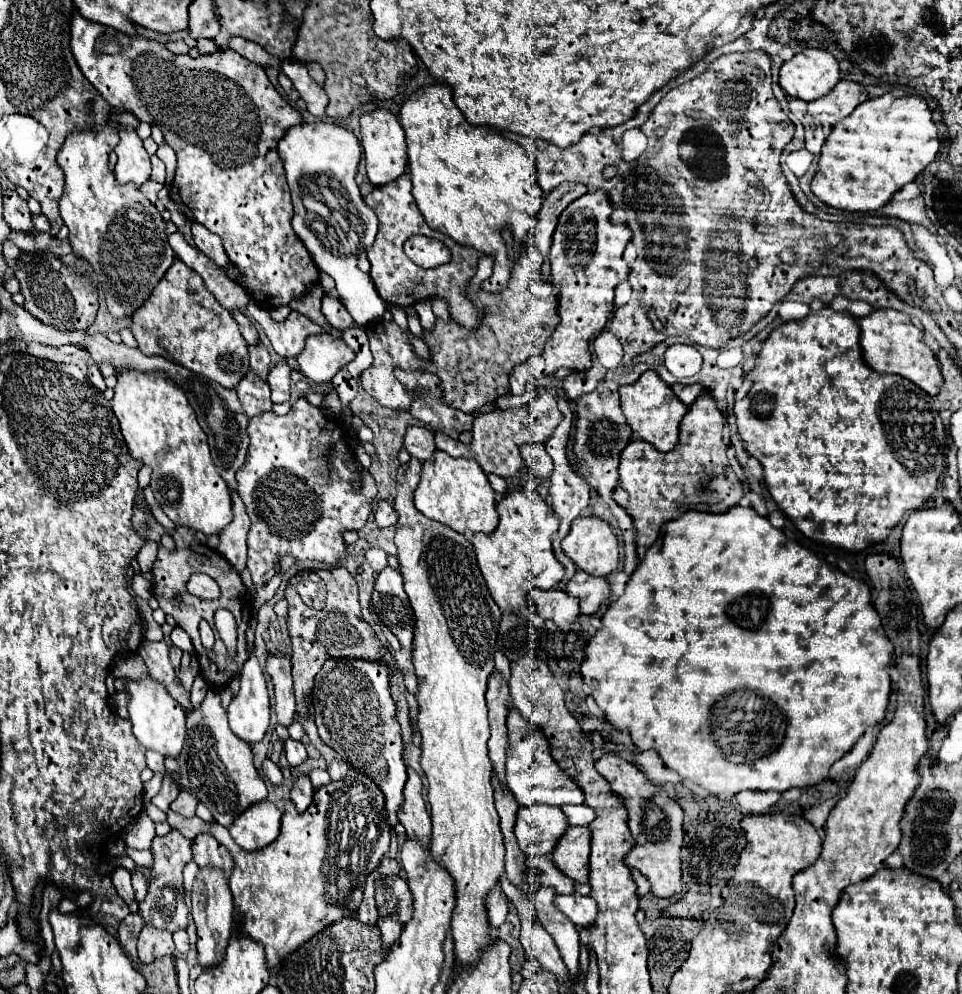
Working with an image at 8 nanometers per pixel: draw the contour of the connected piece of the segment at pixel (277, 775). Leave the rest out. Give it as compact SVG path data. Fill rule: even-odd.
M266 758L264 760L264 764L262 764L262 774L274 784L274 786L280 786L282 784L282 780L284 780L284 776L282 776L282 772L280 772L280 768L270 760L270 758Z

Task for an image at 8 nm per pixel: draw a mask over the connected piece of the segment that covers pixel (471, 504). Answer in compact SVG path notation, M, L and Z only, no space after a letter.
M444 450L434 452L434 460L422 464L420 484L414 492L414 506L430 520L442 522L458 532L494 532L498 526L496 492L492 490L486 472L470 458L452 458Z

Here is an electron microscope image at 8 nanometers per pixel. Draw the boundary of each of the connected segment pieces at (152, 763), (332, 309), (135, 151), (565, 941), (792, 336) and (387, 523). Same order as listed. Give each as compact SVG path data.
M146 752L146 760L148 760L148 768L152 772L160 772L162 776L166 774L166 768L164 768L164 756L162 754L156 754L156 752Z
M324 296L322 298L322 314L328 318L328 322L334 328L340 328L340 330L346 330L354 324L354 318L346 310L346 306L334 296Z
M134 128L120 130L120 144L114 150L118 154L114 176L120 184L142 186L144 182L150 180L150 172L152 172L150 154L146 152Z
M542 886L536 896L534 896L534 906L536 906L536 918L538 922L546 928L546 932L554 938L560 956L564 958L568 972L572 976L578 974L578 950L580 950L580 940L578 940L578 928L556 908L556 890Z
M822 306L822 310L810 312L802 320L790 320L778 326L776 330L772 330L772 334L762 342L762 350L758 352L754 368L744 376L744 382L736 392L734 414L736 414L738 434L746 442L746 450L764 466L764 482L776 504L784 510L784 514L796 524L796 528L804 536L822 544L832 544L836 548L846 548L854 552L866 548L872 542L884 540L908 510L916 510L924 506L924 502L936 490L938 478L944 472L946 430L938 410L934 408L934 398L902 376L878 374L876 370L872 370L862 358L858 320L850 312L834 310L832 306Z
M378 502L378 508L374 512L374 520L376 520L378 528L390 528L390 526L396 524L398 514L388 502Z

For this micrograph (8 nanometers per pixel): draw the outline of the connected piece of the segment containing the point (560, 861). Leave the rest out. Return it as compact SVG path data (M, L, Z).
M570 826L566 838L558 842L552 852L554 864L574 882L588 884L590 876L590 840L592 832L588 828Z

